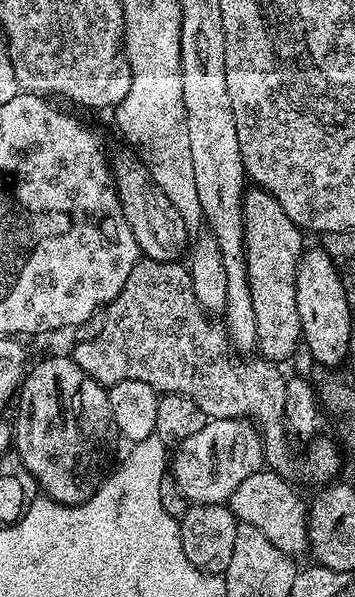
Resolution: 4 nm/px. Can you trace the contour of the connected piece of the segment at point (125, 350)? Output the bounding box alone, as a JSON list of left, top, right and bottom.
[71,257,287,458]

